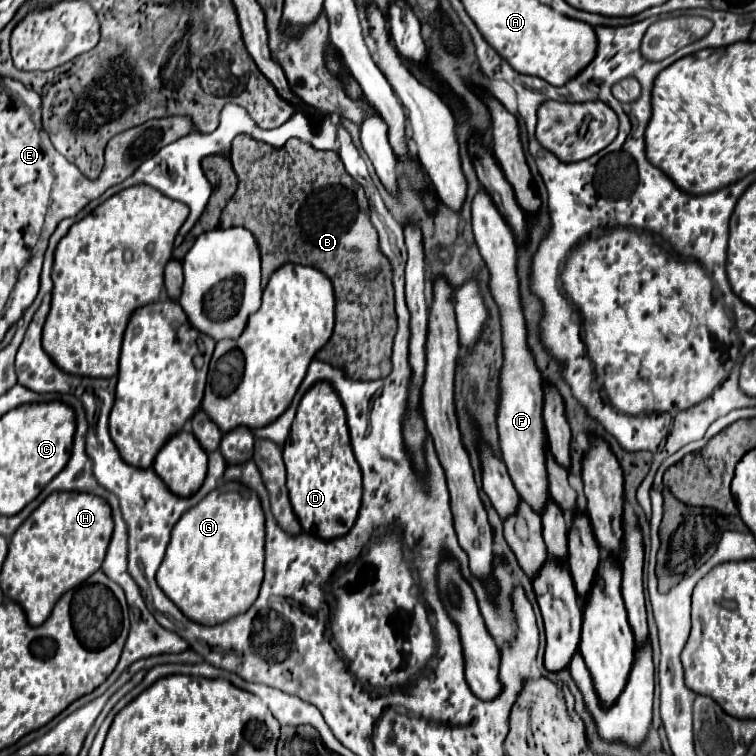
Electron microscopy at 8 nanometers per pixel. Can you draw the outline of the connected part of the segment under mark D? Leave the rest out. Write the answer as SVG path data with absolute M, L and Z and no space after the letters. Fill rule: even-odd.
M316 382L304 394L282 450L288 470L290 502L302 524L302 530L324 540L344 536L358 516L362 470L352 454L342 400L328 382Z

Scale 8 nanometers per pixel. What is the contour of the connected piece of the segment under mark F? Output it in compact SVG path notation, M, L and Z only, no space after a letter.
M480 188L472 200L472 228L474 228L480 254L490 268L492 296L500 306L500 318L502 318L504 368L500 372L500 410L498 410L498 434L500 434L502 460L508 468L508 474L520 498L536 514L542 514L550 502L550 484L548 484L548 470L546 470L548 434L542 418L542 406L544 406L542 378L526 346L526 328L524 328L524 316L522 316L520 298L518 298L514 232L504 220L498 206L494 204L492 196L484 188Z

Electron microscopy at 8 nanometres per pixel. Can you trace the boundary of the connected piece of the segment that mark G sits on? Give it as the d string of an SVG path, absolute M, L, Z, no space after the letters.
M224 482L202 498L172 528L156 580L162 592L194 622L222 624L246 612L264 576L264 512L258 494L240 482Z

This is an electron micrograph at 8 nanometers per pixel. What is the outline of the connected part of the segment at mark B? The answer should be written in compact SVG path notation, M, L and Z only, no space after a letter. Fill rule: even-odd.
M238 134L232 140L232 166L238 176L238 190L222 212L220 228L244 226L248 228L262 254L262 284L266 286L270 274L286 264L314 266L332 278L336 292L336 326L328 344L316 354L318 360L342 368L352 380L378 380L392 372L392 342L396 334L394 286L390 260L380 252L378 232L370 222L370 208L364 188L350 178L342 158L332 150L316 150L314 146L290 138L282 148L268 146L248 134Z

